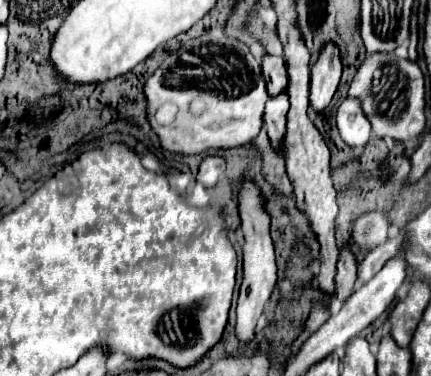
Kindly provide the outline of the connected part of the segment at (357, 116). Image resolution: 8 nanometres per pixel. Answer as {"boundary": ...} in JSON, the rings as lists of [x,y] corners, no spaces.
{"boundary":[[[344,100],[336,114],[336,126],[342,140],[350,148],[362,150],[370,138],[370,122],[364,116],[358,100]]]}

